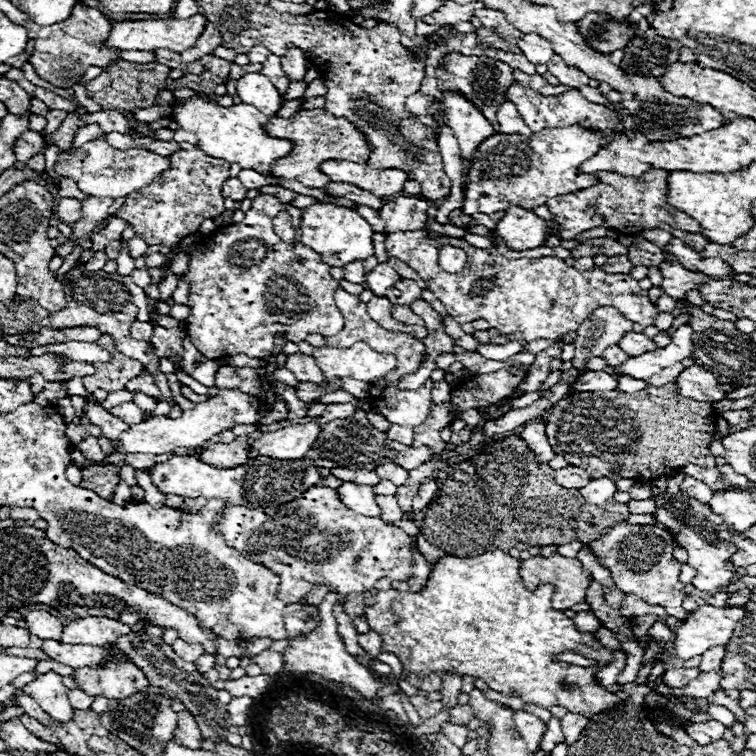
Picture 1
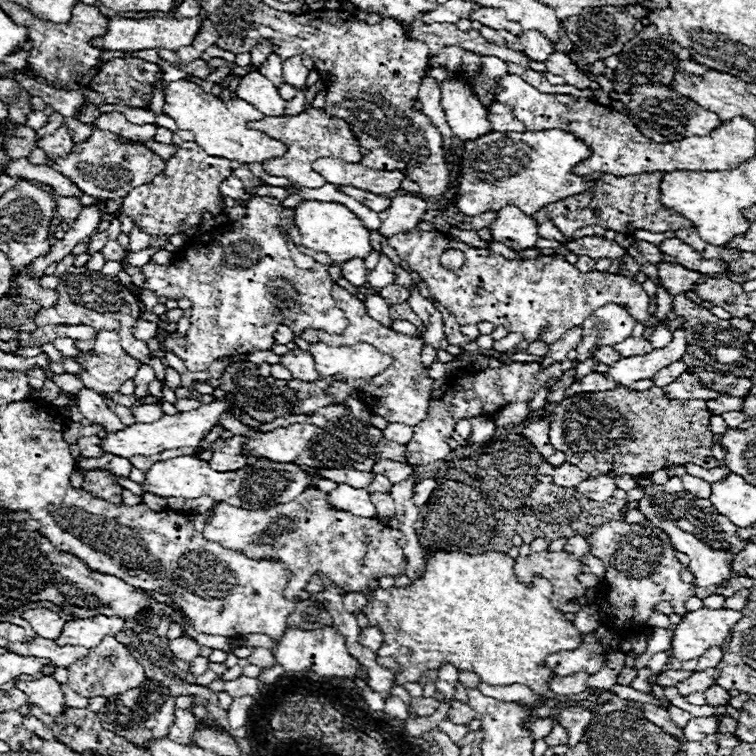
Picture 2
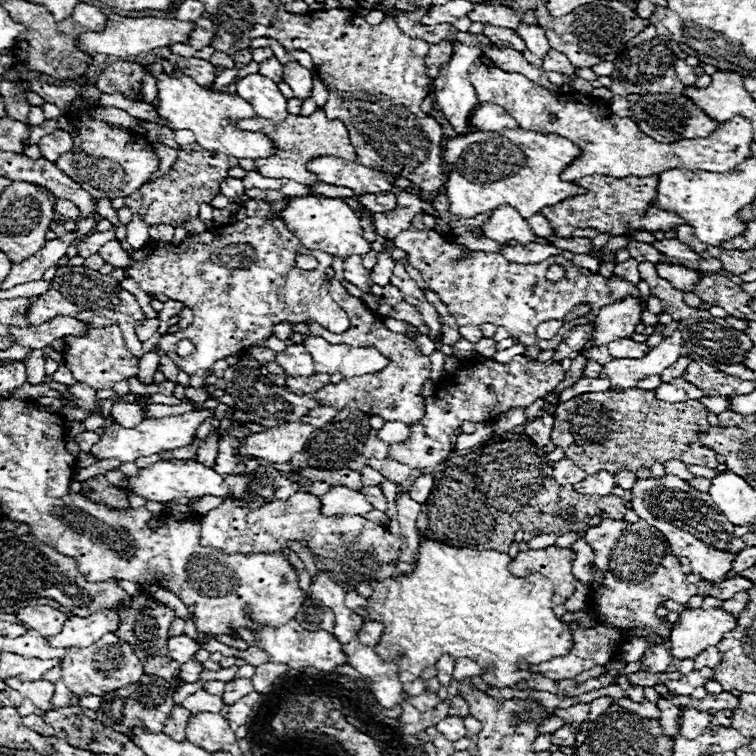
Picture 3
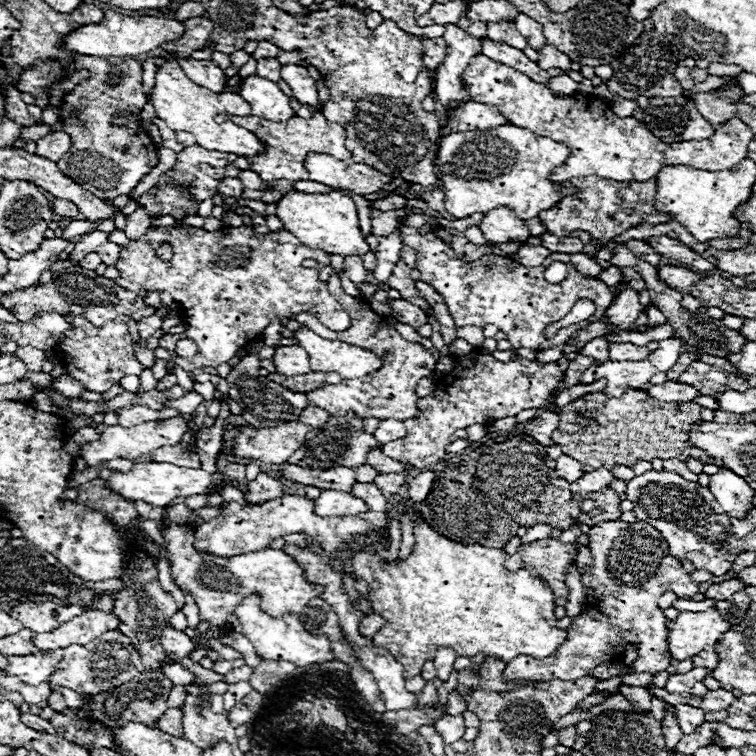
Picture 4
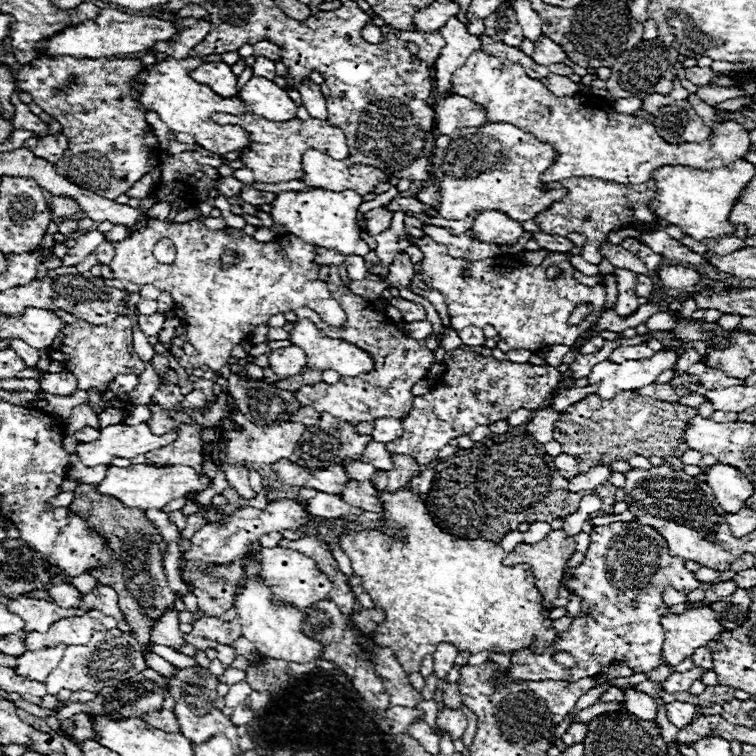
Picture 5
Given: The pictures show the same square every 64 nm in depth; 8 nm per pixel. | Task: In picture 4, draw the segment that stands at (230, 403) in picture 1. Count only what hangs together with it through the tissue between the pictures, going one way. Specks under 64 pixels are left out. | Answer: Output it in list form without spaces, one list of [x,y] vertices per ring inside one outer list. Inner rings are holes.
[[[170,418],[170,420],[162,420],[160,424],[156,424],[156,422],[142,422],[142,424],[138,424],[138,426],[132,426],[132,428],[124,428],[124,426],[120,426],[120,424],[116,424],[116,426],[106,426],[106,430],[102,432],[102,438],[100,438],[100,440],[96,440],[94,444],[86,444],[86,446],[80,448],[80,458],[86,462],[86,466],[96,466],[96,464],[100,464],[100,462],[114,460],[114,458],[134,460],[134,458],[138,458],[138,456],[150,454],[150,452],[156,450],[156,448],[178,444],[188,428],[190,428],[190,426],[186,424],[184,418]]]

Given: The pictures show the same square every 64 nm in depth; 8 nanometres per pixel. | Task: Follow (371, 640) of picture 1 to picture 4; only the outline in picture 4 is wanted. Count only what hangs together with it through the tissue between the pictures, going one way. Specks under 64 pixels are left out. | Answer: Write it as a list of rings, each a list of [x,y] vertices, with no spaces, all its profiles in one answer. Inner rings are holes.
[[[364,614],[360,620],[360,634],[372,640],[372,636],[384,626],[384,618],[378,614]]]

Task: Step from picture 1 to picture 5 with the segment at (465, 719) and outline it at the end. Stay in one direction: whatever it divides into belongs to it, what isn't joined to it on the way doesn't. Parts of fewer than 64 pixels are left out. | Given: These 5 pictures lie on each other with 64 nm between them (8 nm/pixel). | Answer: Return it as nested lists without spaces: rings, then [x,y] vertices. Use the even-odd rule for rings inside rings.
[[[446,678],[444,680],[440,680],[438,682],[438,688],[442,690],[442,700],[444,700],[444,704],[446,706],[450,706],[450,708],[460,708],[460,692],[458,692],[458,684],[456,682],[448,682]]]

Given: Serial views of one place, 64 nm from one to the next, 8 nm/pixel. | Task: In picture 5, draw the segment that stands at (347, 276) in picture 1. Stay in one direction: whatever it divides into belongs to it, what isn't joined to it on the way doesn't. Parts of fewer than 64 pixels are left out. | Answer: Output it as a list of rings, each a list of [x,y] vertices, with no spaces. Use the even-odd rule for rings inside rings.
[[[346,256],[344,258],[344,268],[346,268],[346,272],[352,280],[364,280],[364,278],[370,276],[362,256]]]

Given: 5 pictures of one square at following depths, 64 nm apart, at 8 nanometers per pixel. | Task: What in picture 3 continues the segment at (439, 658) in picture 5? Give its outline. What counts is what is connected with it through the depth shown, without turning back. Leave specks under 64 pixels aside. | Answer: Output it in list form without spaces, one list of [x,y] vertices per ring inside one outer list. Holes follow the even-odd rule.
[[[442,656],[440,662],[436,664],[436,670],[438,670],[438,680],[442,686],[448,686],[450,680],[452,680],[452,674],[454,674],[454,658],[452,656]]]

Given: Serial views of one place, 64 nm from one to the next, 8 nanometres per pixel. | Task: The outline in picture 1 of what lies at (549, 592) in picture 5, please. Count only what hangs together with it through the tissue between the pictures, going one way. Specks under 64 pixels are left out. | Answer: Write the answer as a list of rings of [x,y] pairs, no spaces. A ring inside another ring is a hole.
[[[560,554],[552,556],[532,556],[528,560],[520,560],[518,574],[526,578],[526,570],[534,574],[542,584],[554,584],[554,608],[568,610],[570,606],[584,602],[586,590],[590,586],[588,572],[584,572],[578,558],[566,558]]]

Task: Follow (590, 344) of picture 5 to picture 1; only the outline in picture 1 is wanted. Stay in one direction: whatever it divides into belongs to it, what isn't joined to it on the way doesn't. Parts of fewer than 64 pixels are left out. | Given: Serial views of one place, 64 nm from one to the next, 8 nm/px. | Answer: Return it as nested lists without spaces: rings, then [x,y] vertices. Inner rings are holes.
[[[618,346],[606,348],[606,352],[602,352],[600,358],[604,358],[604,360],[608,362],[608,366],[616,366],[616,364],[622,364],[624,360],[628,360],[628,356],[626,356]]]

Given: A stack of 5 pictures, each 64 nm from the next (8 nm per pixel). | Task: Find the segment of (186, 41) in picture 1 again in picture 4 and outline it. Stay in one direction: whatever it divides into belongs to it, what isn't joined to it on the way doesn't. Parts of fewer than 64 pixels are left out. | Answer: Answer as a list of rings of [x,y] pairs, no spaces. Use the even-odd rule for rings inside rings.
[[[106,10],[102,24],[86,24],[86,28],[78,28],[70,32],[64,40],[64,48],[74,52],[74,54],[84,54],[84,56],[132,56],[138,58],[154,48],[158,48],[164,42],[178,40],[184,34],[184,24],[178,20],[168,20],[168,18],[156,18],[156,16],[124,16],[114,10]]]

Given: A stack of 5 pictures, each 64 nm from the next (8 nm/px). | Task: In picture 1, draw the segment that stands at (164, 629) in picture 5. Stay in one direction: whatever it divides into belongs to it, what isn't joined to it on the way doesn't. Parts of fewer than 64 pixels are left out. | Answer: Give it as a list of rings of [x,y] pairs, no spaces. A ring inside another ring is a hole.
[[[176,638],[176,640],[174,640],[172,648],[174,648],[174,652],[176,652],[182,660],[186,660],[186,662],[196,662],[196,660],[198,660],[198,656],[202,656],[202,654],[204,654],[202,644],[188,644],[188,642],[180,640],[180,638]]]

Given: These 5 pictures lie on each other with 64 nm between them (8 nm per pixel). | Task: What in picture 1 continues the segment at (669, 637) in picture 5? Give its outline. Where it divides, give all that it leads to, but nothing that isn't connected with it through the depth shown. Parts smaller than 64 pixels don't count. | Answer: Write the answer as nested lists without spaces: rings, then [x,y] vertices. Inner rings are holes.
[[[700,606],[674,632],[674,654],[680,660],[702,656],[712,646],[722,646],[730,640],[736,622],[744,618],[744,608],[714,608]]]

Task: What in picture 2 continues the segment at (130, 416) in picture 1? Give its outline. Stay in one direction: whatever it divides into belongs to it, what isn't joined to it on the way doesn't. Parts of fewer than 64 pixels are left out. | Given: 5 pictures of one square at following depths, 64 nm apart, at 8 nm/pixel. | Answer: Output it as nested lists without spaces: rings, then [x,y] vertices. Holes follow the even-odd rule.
[[[146,404],[146,406],[132,406],[136,422],[154,422],[164,416],[164,410],[160,404]]]

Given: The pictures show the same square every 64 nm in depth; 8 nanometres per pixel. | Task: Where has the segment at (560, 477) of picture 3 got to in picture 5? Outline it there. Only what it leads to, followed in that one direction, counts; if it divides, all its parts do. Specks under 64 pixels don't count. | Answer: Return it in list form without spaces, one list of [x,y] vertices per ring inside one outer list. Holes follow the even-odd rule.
[[[564,452],[558,454],[558,456],[554,456],[554,466],[556,466],[558,474],[562,478],[566,478],[566,480],[574,478],[576,474],[580,474],[578,472],[578,460],[574,456],[570,456],[570,454],[564,454]]]

